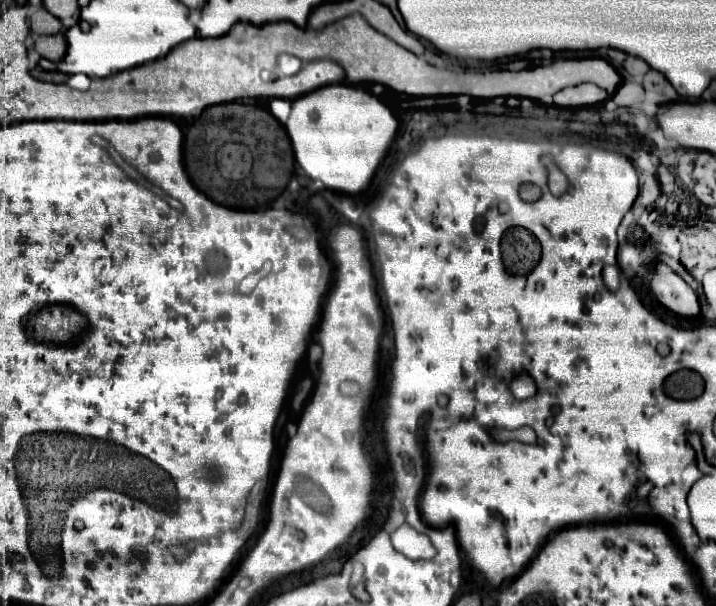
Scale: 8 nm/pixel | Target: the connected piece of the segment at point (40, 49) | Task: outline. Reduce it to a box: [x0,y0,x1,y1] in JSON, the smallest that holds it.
[34,34,66,62]

